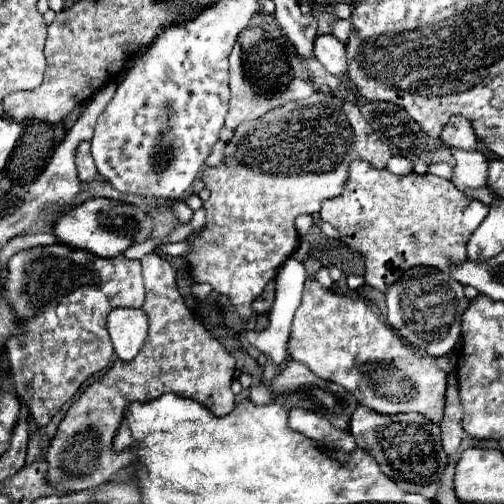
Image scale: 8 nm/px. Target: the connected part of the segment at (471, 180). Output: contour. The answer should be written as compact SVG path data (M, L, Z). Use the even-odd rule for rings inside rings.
M454 152L454 184L458 188L478 188L486 180L486 156L482 152Z

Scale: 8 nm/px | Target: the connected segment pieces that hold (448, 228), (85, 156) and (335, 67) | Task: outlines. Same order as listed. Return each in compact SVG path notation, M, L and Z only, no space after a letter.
M362 160L350 164L350 178L344 192L336 198L324 200L320 210L322 220L330 222L342 234L342 242L346 242L350 248L358 250L366 258L364 280L380 292L386 292L388 286L398 280L404 270L416 264L434 266L448 272L450 262L464 262L466 242L486 214L486 204L466 198L454 184L444 182L444 178L438 178L434 174L418 176L414 172L408 176L396 176L388 170L376 170Z
M82 142L78 146L78 152L76 152L76 168L78 168L78 176L82 182L92 182L98 174L96 170L96 164L94 164L94 158L90 156L90 142Z
M318 36L314 42L314 56L322 62L322 66L334 74L342 76L346 74L346 46L336 40L334 36Z

